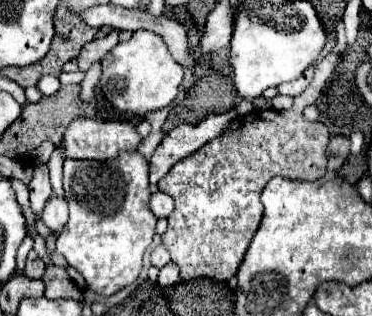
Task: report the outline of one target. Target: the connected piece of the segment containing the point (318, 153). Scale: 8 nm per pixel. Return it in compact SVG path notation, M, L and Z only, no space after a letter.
M335 20L335 34L337 44L335 48L317 64L315 78L300 95L294 98L293 108L285 112L277 110L253 110L253 114L237 116L233 122L229 122L223 136L213 138L207 142L201 150L193 152L193 156L183 158L169 170L169 174L159 182L159 190L169 194L175 200L175 210L169 216L169 228L163 234L163 244L167 246L171 260L181 270L181 280L195 280L195 278L215 278L215 280L227 280L235 276L241 258L261 222L261 192L265 184L273 176L287 176L291 180L317 180L327 172L327 142L329 142L329 130L321 126L319 122L307 122L303 117L304 108L315 104L319 98L323 86L331 78L337 58L341 56L345 48L345 28L343 20Z

